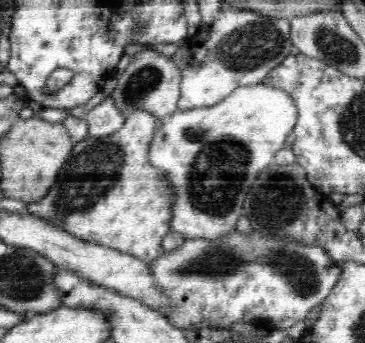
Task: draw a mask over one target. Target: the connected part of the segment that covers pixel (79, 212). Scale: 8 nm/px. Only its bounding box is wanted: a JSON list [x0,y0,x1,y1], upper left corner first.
[27,110,175,263]

